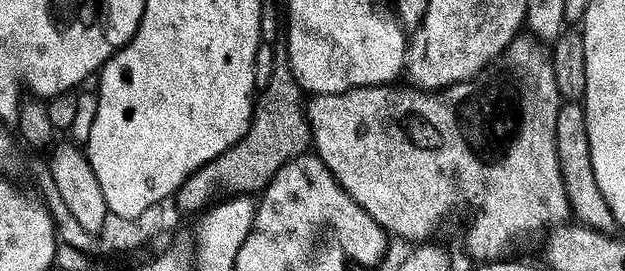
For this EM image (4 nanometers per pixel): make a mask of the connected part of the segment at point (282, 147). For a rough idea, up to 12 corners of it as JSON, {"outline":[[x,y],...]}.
{"outline":[[285,41],[240,142],[190,173],[176,199],[201,213],[263,193],[311,147],[304,89]]}

